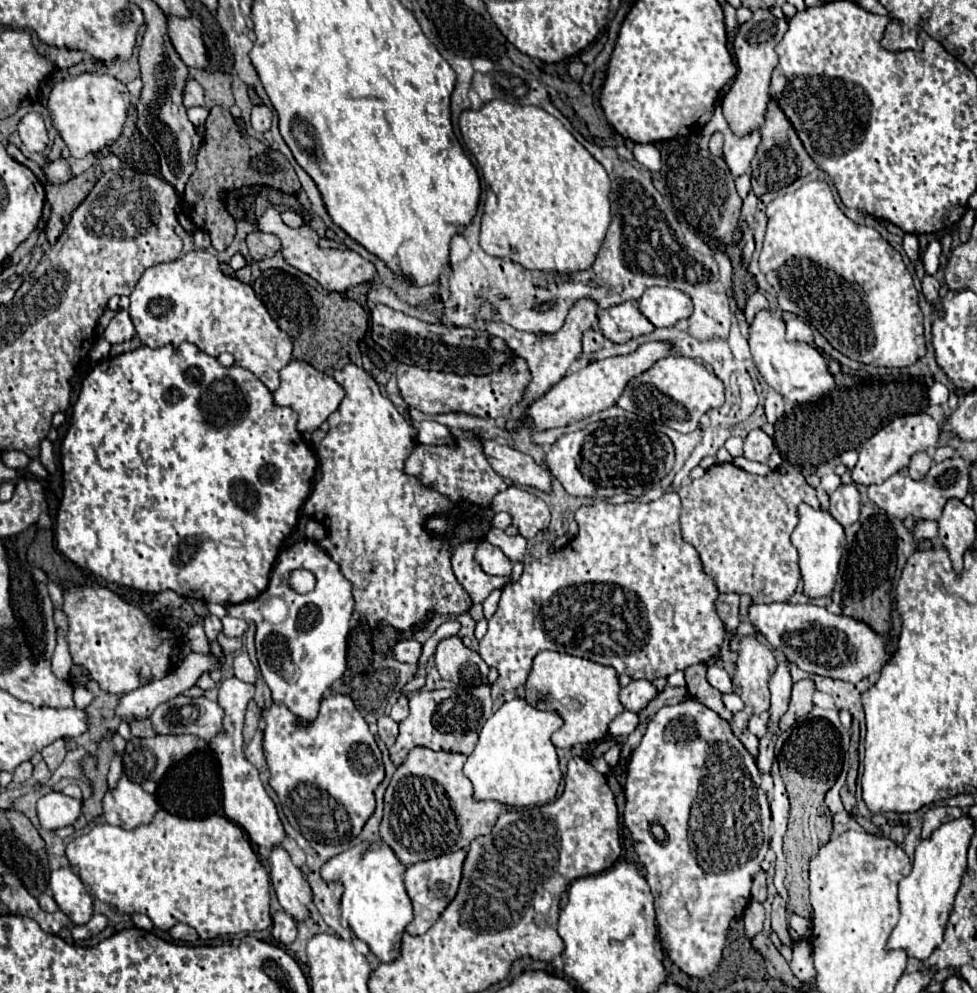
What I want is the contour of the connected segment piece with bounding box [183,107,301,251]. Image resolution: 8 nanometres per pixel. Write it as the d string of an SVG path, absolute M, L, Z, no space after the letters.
M213 107L205 123L203 145L197 153L197 173L191 175L183 193L183 211L195 221L199 229L211 235L213 247L217 251L225 251L236 233L236 221L223 206L219 193L245 185L269 185L285 193L297 193L301 189L293 167L279 151L269 149L255 137L243 135L227 109Z

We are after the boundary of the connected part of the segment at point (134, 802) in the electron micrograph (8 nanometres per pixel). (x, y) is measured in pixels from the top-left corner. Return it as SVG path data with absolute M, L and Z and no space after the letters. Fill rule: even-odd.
M121 777L119 785L103 797L103 817L109 825L123 829L135 829L151 823L151 817L155 817L157 811L159 805L155 797L145 793L127 777Z

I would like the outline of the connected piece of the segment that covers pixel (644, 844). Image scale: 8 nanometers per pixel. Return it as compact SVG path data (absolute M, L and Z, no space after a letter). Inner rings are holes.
M685 699L673 707L663 707L657 711L657 715L649 721L647 733L643 735L639 747L631 753L629 765L627 765L627 779L625 779L625 811L623 811L623 823L629 829L635 845L635 853L639 861L645 867L645 879L651 887L651 893L655 895L655 911L657 911L657 927L659 927L659 939L661 947L667 951L669 959L687 975L695 977L709 977L721 963L721 953L727 943L727 931L729 923L735 915L743 915L743 909L751 901L751 883L755 875L761 871L761 861L765 859L765 853L769 849L769 821L771 821L771 811L765 799L765 793L761 789L761 773L755 765L755 759L747 749L743 749L743 743L731 733L731 727L725 719L721 719L715 711L707 709L703 703L697 699ZM653 825L661 825L667 833L665 841L659 841L653 835Z

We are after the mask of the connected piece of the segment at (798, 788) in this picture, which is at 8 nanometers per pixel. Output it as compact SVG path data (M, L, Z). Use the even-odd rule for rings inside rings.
M813 707L813 711L805 719L797 721L797 725L789 733L789 739L783 743L777 755L781 776L777 772L779 779L773 779L773 781L781 781L785 793L787 791L790 813L787 817L788 828L785 829L785 855L777 849L774 885L777 881L777 885L783 887L785 879L785 895L789 897L787 909L803 918L811 919L813 916L813 909L809 902L809 862L815 854L814 851L819 851L819 847L829 841L831 827L833 827L831 811L825 805L825 793L837 781L843 769L847 751L849 751L849 731L843 729L839 721L839 711ZM785 857L789 863L787 874Z

